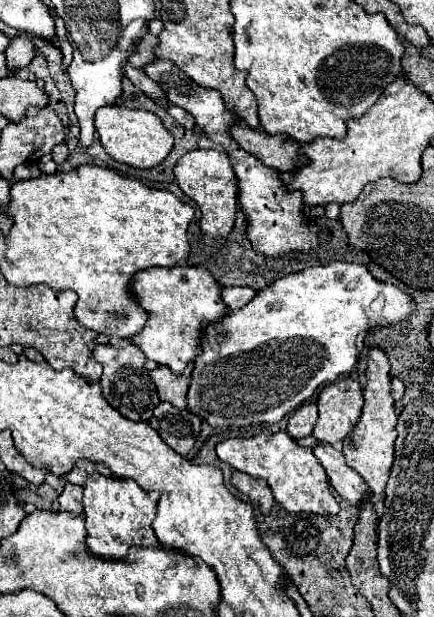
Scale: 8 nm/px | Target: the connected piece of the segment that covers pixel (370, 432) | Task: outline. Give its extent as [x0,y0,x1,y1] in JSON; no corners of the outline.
[343,346,397,500]

